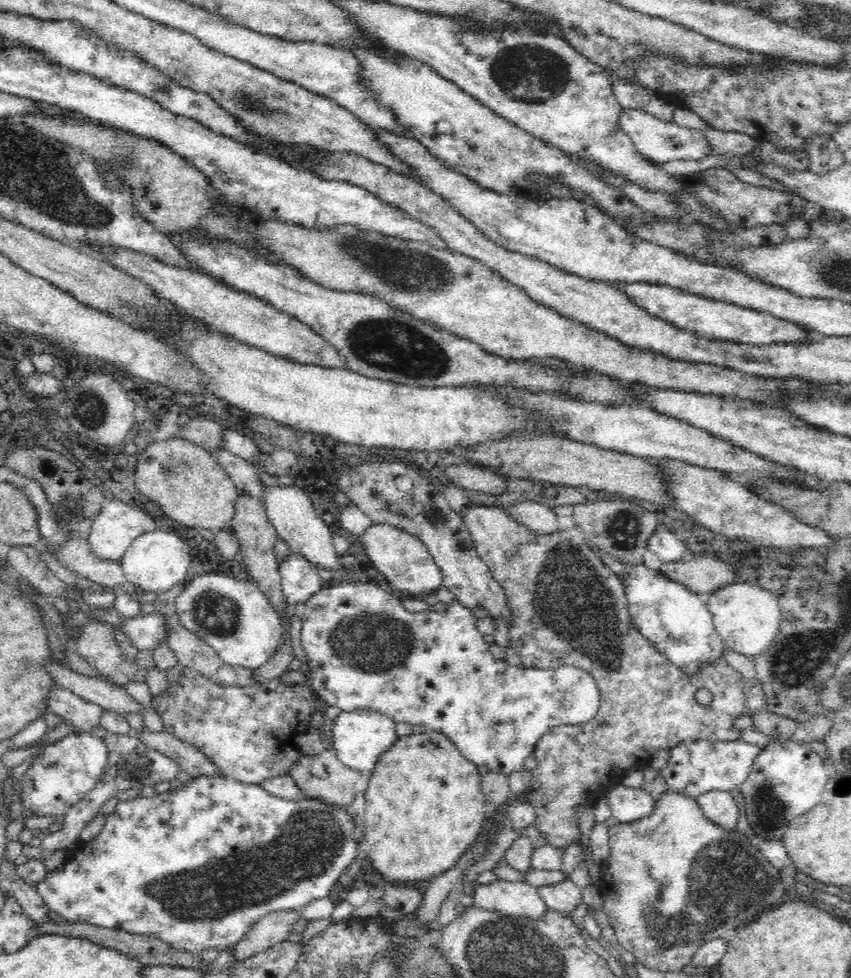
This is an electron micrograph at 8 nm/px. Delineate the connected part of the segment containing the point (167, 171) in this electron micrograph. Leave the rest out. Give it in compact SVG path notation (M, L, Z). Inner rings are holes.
M28 115L18 117L18 121L25 122L28 128L33 128L50 138L62 141L64 144L78 147L83 152L97 160L112 164L116 156L127 156L133 163L121 170L121 176L127 180L134 190L132 202L135 209L151 222L158 230L166 234L190 231L204 216L210 214L214 200L220 197L215 189L206 180L204 173L195 169L188 161L176 155L174 150L152 139L135 135L130 131L118 130L104 122L90 123L90 121L74 121L68 117L62 121L58 117L44 119L42 115Z

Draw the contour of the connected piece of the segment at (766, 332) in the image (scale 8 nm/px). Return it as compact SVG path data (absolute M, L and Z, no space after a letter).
M617 283L638 306L652 316L665 320L683 331L690 331L702 339L761 347L774 343L808 343L814 341L812 331L791 320L784 320L769 312L747 309L737 304L709 299L680 289L650 283Z

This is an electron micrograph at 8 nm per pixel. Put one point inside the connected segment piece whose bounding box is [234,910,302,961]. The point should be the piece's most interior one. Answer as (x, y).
(272, 928)

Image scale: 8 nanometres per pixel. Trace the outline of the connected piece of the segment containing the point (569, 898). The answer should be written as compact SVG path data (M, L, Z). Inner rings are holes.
M564 880L560 884L538 887L537 889L550 910L560 912L567 918L570 918L572 912L582 904L582 892L571 880Z

